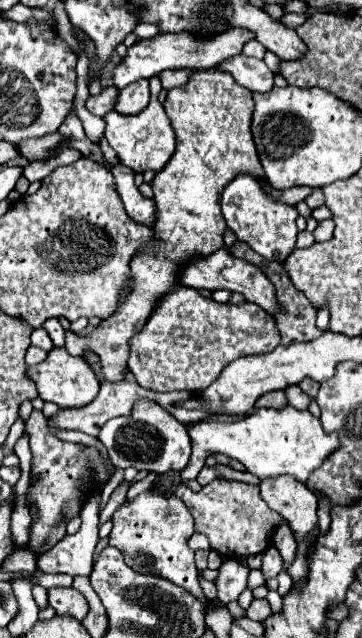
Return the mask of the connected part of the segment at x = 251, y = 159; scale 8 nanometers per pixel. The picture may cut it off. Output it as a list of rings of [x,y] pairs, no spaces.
[[[212,69],[196,71],[188,87],[168,91],[164,109],[176,133],[176,151],[152,181],[154,201],[158,207],[154,231],[160,235],[160,243],[156,247],[148,247],[148,251],[140,251],[140,255],[132,259],[132,291],[124,295],[116,315],[112,315],[112,319],[104,319],[88,337],[66,339],[66,349],[72,355],[82,355],[84,349],[96,351],[104,367],[102,375],[112,381],[122,379],[130,355],[128,339],[146,323],[156,301],[176,285],[176,271],[180,271],[180,263],[184,263],[184,259],[192,259],[192,255],[210,255],[210,251],[218,251],[224,245],[224,231],[228,225],[220,209],[220,193],[232,179],[238,175],[254,175],[260,179],[262,189],[268,195],[286,205],[304,201],[312,191],[310,187],[290,187],[288,191],[274,191],[270,187],[250,133],[252,93],[240,87],[232,75]]]

